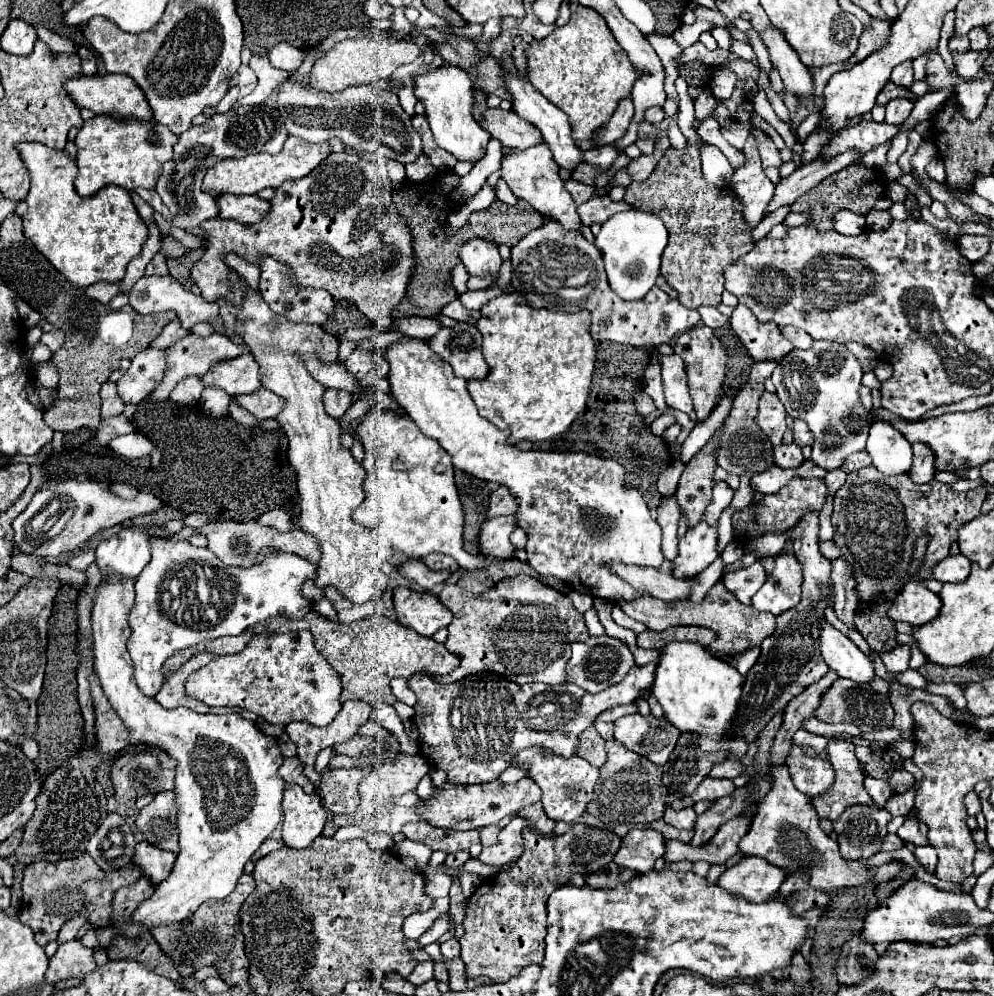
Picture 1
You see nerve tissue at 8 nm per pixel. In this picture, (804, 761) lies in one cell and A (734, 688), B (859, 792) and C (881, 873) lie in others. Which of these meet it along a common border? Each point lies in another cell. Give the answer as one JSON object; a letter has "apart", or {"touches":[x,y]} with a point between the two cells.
{"A":"apart","B":{"touches":[833,778]},"C":{"touches":[794,783]}}

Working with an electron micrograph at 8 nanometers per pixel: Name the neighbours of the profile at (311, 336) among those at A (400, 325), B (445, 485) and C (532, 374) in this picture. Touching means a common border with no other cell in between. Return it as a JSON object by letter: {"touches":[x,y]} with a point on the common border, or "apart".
{"A":"apart","B":{"touches":[363,483]},"C":"apart"}

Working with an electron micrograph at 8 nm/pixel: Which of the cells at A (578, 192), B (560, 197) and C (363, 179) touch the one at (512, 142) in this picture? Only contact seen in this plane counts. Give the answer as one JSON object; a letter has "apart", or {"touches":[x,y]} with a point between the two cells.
{"A":"apart","B":{"touches":[526,148]},"C":"apart"}

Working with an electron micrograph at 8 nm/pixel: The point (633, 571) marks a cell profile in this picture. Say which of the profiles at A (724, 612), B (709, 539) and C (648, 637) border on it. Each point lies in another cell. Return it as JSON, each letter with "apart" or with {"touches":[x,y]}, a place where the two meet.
{"A":{"touches":[665,600]},"B":{"touches":[675,576]},"C":"apart"}

